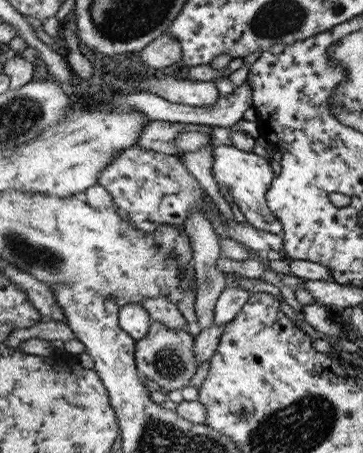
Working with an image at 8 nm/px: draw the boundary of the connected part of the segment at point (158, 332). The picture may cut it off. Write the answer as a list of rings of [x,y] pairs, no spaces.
[[[151,322],[147,334],[134,341],[134,364],[140,377],[156,382],[159,388],[180,390],[195,374],[193,338],[185,330],[169,330],[163,322]]]

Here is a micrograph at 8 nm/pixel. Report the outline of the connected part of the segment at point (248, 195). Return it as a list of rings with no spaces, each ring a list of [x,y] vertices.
[[[214,143],[213,149],[211,149],[211,176],[213,176],[219,192],[225,188],[231,194],[231,202],[237,206],[237,210],[243,214],[252,228],[261,232],[281,235],[281,224],[267,208],[265,202],[265,191],[274,177],[268,161],[255,155],[252,151],[240,151],[233,146]]]

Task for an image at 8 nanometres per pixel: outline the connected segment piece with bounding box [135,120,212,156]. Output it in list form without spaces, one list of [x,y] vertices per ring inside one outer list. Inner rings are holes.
[[[150,120],[147,124],[143,124],[139,138],[135,138],[137,139],[135,146],[164,155],[177,156],[181,154],[182,150],[176,148],[173,142],[175,142],[175,138],[179,138],[181,132],[199,132],[203,136],[212,138],[211,127],[212,125]]]

